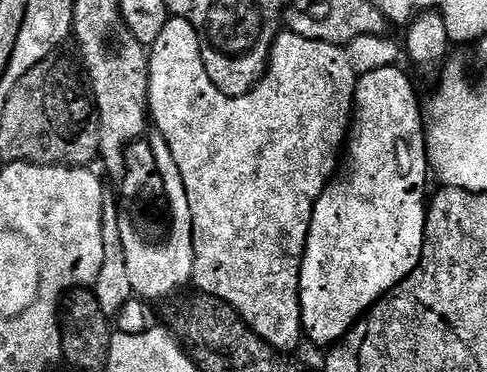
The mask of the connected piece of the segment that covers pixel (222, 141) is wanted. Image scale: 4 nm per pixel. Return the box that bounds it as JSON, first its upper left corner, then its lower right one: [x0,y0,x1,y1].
[149,16,359,353]

